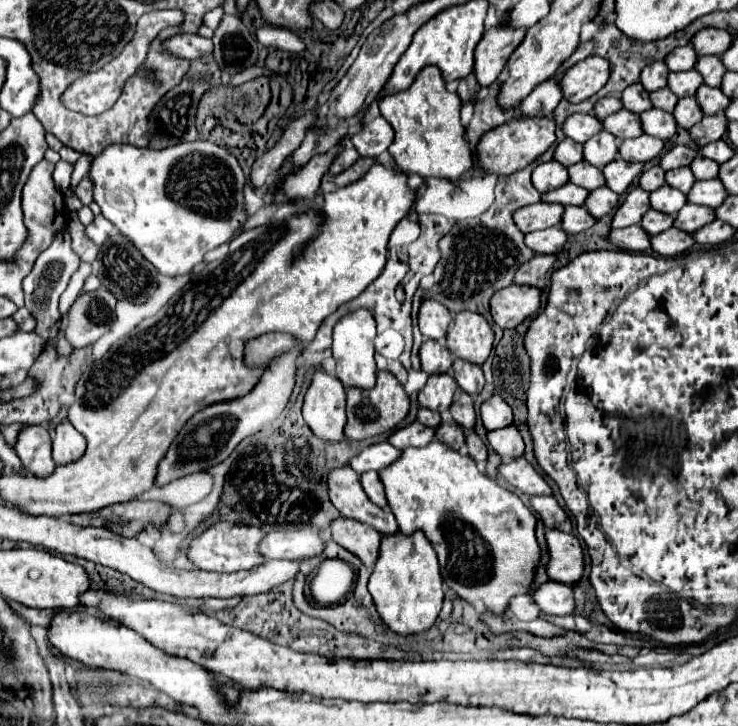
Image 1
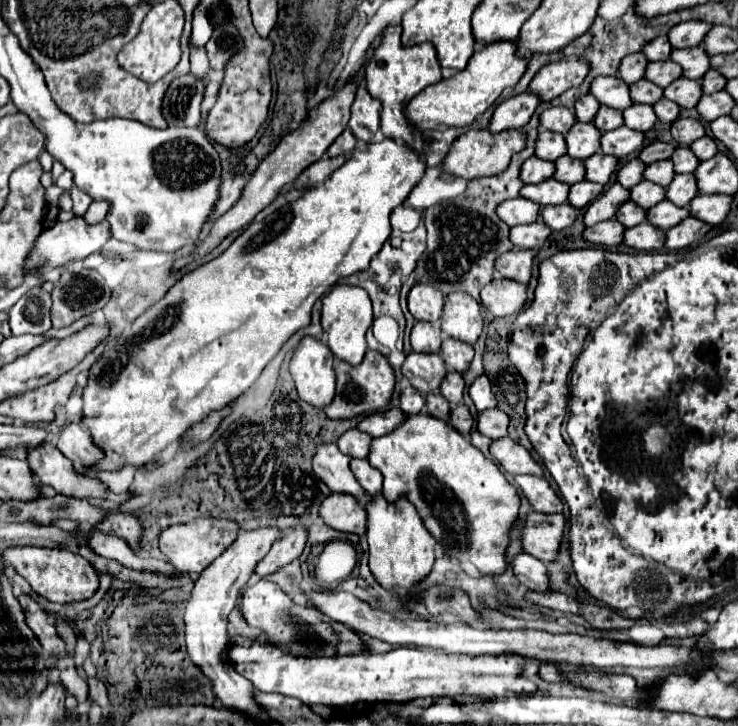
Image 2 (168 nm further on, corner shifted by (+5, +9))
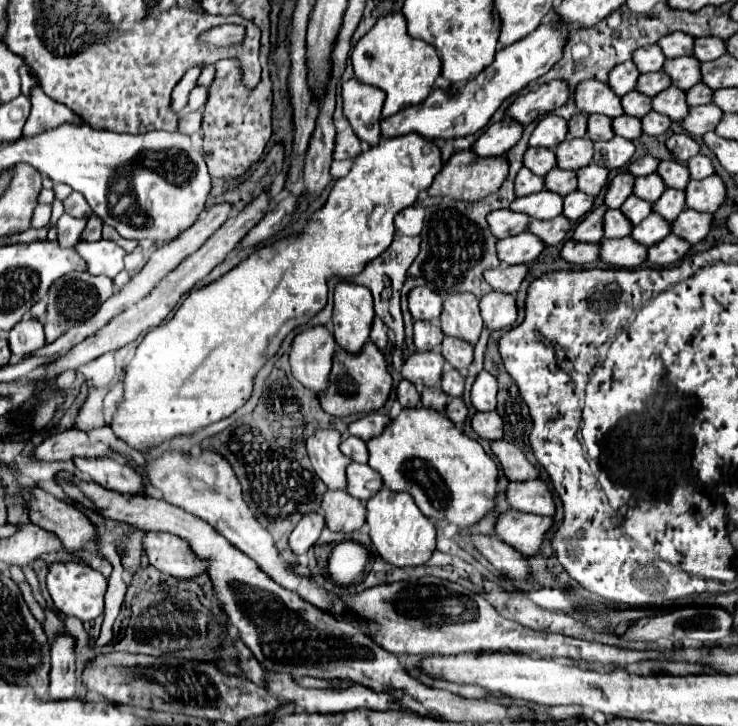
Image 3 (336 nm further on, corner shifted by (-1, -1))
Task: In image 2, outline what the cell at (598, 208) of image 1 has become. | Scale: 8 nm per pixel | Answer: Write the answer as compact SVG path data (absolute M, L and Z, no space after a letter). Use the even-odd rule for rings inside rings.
M583 180L583 182L577 182L571 186L571 192L569 192L569 202L575 206L575 208L585 208L587 204L591 204L593 200L597 200L603 192L603 186L601 184L595 184L595 182L589 182L589 180Z

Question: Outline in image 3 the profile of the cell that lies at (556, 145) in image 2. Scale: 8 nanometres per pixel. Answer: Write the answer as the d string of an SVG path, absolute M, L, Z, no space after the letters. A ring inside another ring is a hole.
M527 148L527 152L523 154L523 166L529 168L537 176L545 176L557 164L553 158L553 150L549 150L549 148Z

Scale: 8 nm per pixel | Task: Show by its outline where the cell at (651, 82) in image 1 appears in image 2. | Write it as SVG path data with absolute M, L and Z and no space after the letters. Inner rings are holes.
M637 52L637 54L631 54L627 58L621 60L621 66L619 66L619 76L627 82L627 84L635 84L635 80L639 82L643 76L645 76L645 68L647 68L647 58L643 52Z

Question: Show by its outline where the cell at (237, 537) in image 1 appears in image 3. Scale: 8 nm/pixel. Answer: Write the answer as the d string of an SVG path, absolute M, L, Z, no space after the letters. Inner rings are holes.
M145 532L143 550L149 562L175 578L191 578L205 572L205 562L201 562L189 544L167 532Z

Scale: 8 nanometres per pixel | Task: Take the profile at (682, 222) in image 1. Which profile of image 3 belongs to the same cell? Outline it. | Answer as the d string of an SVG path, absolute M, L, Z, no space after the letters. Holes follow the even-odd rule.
M649 214L641 224L633 226L631 238L643 246L651 246L669 234L669 222L661 222L655 214Z

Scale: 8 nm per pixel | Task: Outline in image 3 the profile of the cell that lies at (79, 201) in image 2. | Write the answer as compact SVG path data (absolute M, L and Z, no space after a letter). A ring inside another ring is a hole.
M63 214L56 224L59 246L61 248L71 248L79 240L81 230L85 228L85 222L87 222L87 218L73 218L69 214Z

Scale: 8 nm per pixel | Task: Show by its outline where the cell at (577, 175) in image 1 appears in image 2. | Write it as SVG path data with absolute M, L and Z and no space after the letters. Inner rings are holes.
M561 156L557 162L555 162L555 178L561 180L561 182L567 182L567 184L575 184L575 182L581 182L585 180L585 164L583 160L575 160L571 156Z

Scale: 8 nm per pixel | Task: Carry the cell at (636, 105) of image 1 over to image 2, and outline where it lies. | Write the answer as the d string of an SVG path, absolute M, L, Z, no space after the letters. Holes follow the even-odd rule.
M607 76L607 78L597 78L591 84L591 90L601 104L617 108L617 110L625 110L633 104L631 96L629 96L629 84L623 82L619 76Z

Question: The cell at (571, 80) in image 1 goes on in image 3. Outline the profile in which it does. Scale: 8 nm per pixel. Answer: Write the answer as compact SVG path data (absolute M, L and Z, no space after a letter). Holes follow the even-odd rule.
M553 80L553 82L547 82L547 84L539 86L533 92L519 94L513 100L513 104L507 108L505 114L511 120L519 122L521 126L527 126L537 116L553 112L555 108L563 106L567 100L569 100L569 86L567 86L567 82Z

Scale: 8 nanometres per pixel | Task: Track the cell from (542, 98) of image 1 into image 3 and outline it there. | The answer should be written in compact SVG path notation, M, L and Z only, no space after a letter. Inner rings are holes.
M503 118L497 124L491 124L471 146L471 152L479 158L499 158L521 138L523 126L517 126L511 118Z

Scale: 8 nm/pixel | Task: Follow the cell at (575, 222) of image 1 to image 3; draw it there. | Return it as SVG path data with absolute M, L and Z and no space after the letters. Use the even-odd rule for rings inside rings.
M557 216L551 220L529 220L527 232L535 234L543 244L555 246L559 244L571 228L571 222L565 216Z

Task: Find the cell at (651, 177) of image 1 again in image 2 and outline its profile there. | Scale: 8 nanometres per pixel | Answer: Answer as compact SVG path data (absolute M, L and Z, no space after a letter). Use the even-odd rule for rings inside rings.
M633 158L631 162L627 162L619 174L617 174L617 180L619 184L623 184L625 188L633 188L635 184L639 184L643 180L643 172L645 172L645 164L639 160L639 158Z

